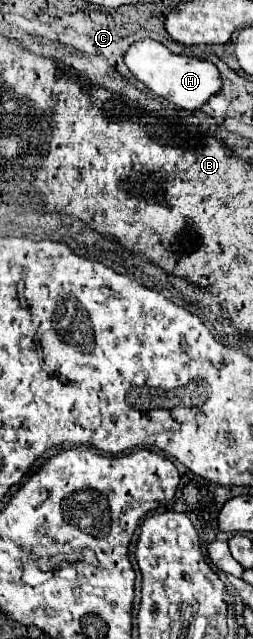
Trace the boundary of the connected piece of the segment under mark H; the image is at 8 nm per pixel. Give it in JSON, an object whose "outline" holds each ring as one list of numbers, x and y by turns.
{"outline":[[140,39,130,45,130,49,124,53,124,63,130,69,130,73,142,81,150,91,156,95,162,95,164,99,172,101,174,105,182,109,198,109,202,107,216,91,220,91,220,73,214,63,200,61,196,57,182,57,174,55,168,47,154,39]]}

